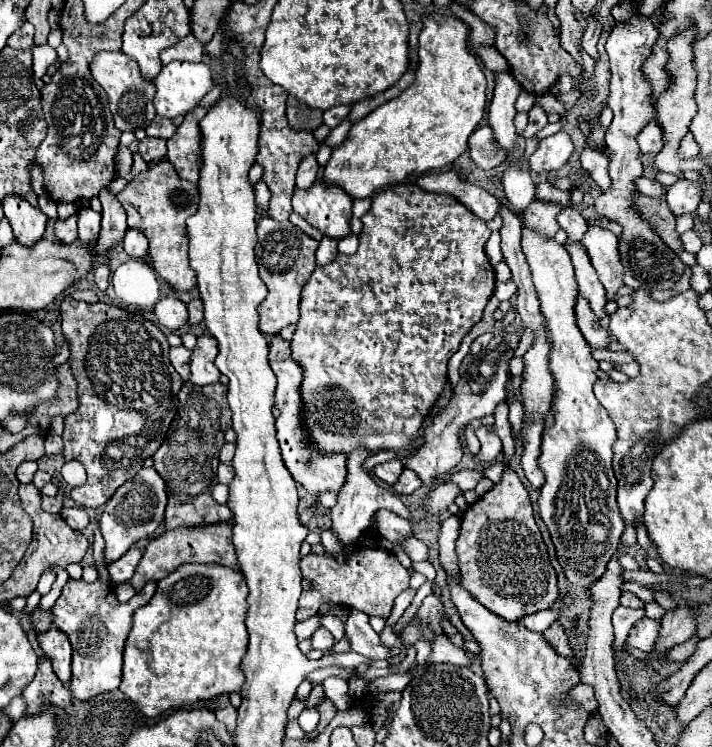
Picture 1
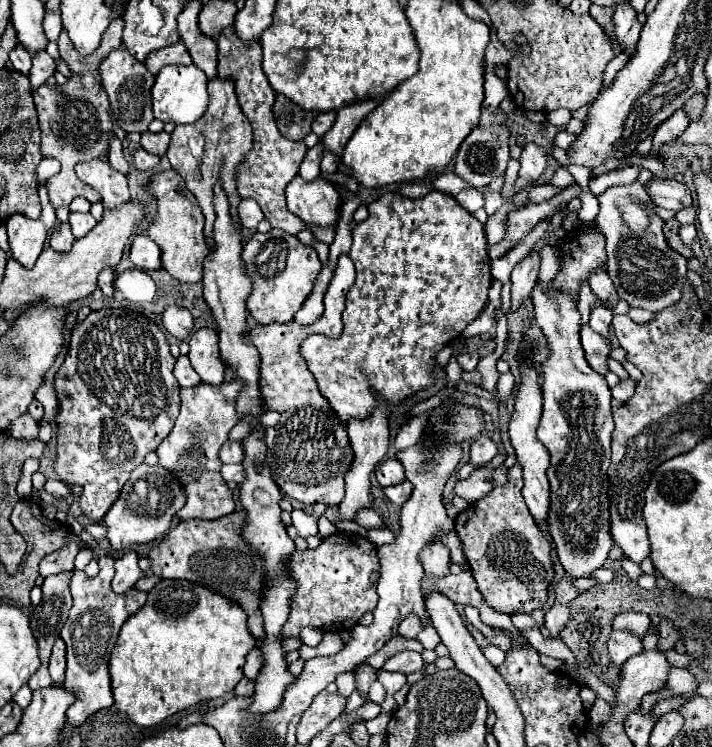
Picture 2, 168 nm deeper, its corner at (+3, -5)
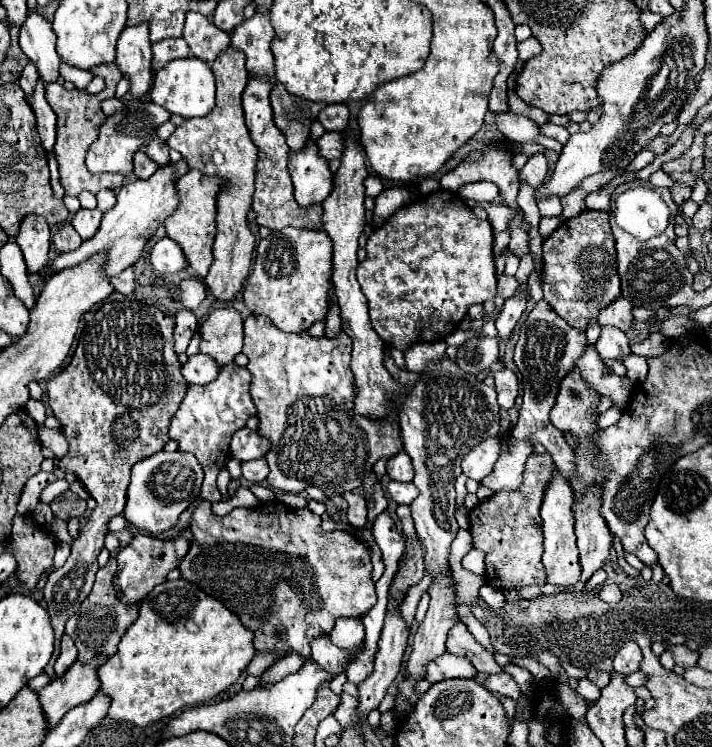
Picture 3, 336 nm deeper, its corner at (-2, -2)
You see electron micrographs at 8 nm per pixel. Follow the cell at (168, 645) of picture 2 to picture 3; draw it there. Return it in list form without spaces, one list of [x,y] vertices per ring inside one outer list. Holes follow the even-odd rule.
[[[182,578],[166,580],[152,588],[152,592],[148,592],[148,596],[140,602],[140,614],[122,636],[118,652],[98,668],[100,686],[112,698],[108,716],[136,726],[148,726],[170,718],[186,706],[208,702],[240,678],[254,654],[252,632],[244,628],[238,622],[238,616],[220,604],[220,600],[210,598],[196,584]]]

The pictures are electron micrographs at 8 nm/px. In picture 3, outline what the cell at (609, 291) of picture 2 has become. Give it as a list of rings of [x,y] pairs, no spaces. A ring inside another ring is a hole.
[[[618,296],[612,304],[608,304],[608,308],[600,310],[600,316],[598,316],[600,326],[608,324],[608,326],[616,326],[624,332],[632,328],[632,320],[634,320],[632,318],[632,304],[622,296]]]

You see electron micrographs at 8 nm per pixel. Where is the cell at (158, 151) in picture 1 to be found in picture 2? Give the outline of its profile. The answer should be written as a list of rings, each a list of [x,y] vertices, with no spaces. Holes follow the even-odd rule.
[[[137,149],[135,155],[133,155],[133,165],[135,165],[137,169],[141,169],[141,171],[153,169],[157,163],[159,163],[159,157],[155,157],[155,155],[147,155],[147,153],[141,151],[141,149]]]

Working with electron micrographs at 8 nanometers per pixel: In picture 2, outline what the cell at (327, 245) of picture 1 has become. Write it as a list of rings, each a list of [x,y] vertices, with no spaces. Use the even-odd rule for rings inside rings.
[[[227,27],[221,37],[217,39],[219,45],[219,65],[217,65],[217,73],[219,77],[227,77],[235,81],[235,93],[239,99],[239,105],[243,109],[243,115],[249,119],[251,127],[253,127],[253,149],[249,151],[249,155],[245,157],[245,161],[239,167],[237,173],[237,189],[241,197],[247,199],[255,199],[265,215],[265,219],[271,223],[271,227],[279,227],[287,233],[297,235],[303,229],[309,229],[313,233],[313,237],[321,243],[331,243],[335,231],[331,227],[315,227],[309,223],[303,223],[299,217],[291,215],[291,211],[285,205],[285,187],[287,183],[299,173],[299,165],[307,153],[305,143],[295,143],[289,139],[283,139],[283,135],[279,133],[271,107],[275,103],[275,91],[271,89],[263,69],[261,69],[261,45],[257,41],[253,43],[243,43],[233,27]]]

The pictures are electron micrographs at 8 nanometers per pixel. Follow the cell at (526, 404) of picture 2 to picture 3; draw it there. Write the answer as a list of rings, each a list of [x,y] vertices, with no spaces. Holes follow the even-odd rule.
[[[552,472],[552,480],[548,482],[540,516],[542,516],[542,530],[544,530],[544,554],[542,564],[548,574],[548,582],[554,586],[570,586],[580,576],[580,564],[578,564],[578,548],[576,548],[576,534],[572,524],[572,504],[574,494],[568,482],[560,476],[560,472]]]

